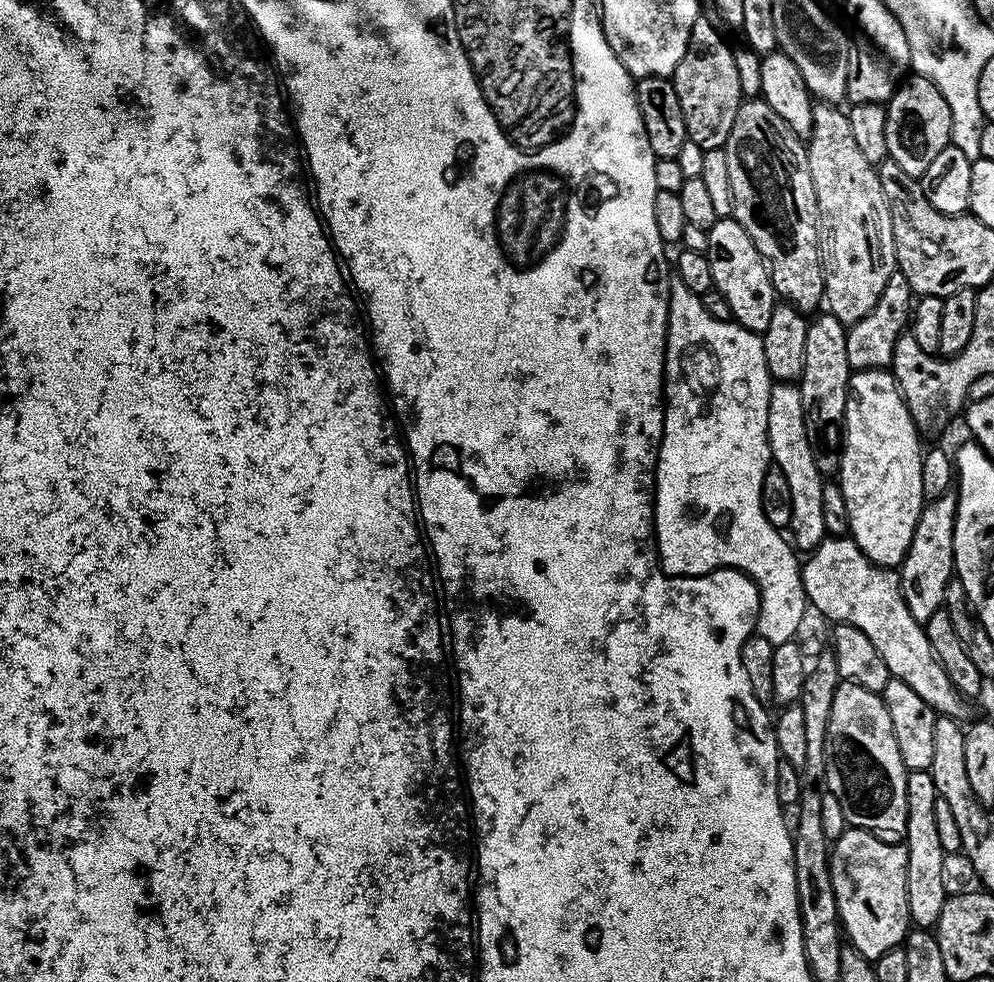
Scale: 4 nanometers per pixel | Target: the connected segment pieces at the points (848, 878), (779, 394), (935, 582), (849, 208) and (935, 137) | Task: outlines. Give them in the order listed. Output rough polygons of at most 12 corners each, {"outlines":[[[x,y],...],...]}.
{"outlines":[[[845,827],[828,873],[847,943],[875,962],[909,931],[908,849]],[[773,383],[771,463],[790,486],[790,540],[807,554],[826,539],[825,481],[806,438],[802,394]],[[956,497],[924,505],[900,563],[900,593],[919,624],[954,579]],[[839,107],[812,109],[827,311],[866,318],[896,271],[879,171]],[[901,79],[884,108],[887,159],[921,177],[952,139],[938,86]]]}

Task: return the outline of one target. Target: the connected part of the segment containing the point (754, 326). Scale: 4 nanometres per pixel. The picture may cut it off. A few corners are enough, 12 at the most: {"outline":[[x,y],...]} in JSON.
{"outline":[[731,218],[708,231],[712,287],[761,334],[778,303],[768,266]]}

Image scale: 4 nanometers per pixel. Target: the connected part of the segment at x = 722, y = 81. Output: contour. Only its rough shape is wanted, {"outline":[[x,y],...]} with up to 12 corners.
{"outline":[[696,19],[670,77],[688,139],[723,148],[742,103],[734,48]]}

